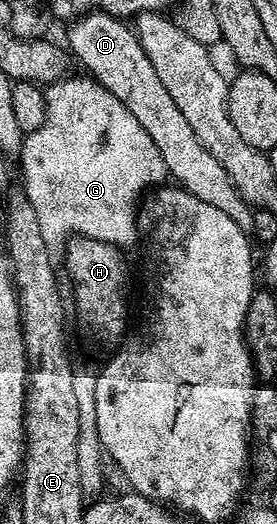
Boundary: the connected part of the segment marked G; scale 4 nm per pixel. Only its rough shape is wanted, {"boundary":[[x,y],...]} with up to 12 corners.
{"boundary":[[98,81],[44,90],[22,140],[46,245],[126,247],[166,180],[139,119]]}

